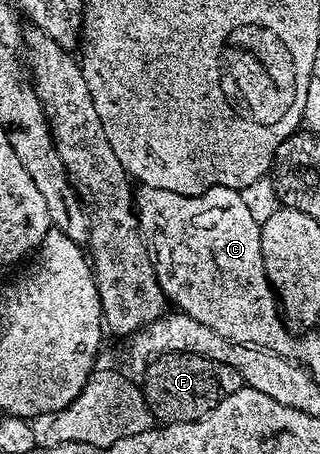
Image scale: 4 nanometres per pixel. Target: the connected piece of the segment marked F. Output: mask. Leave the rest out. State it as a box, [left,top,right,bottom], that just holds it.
[144,351,223,417]

